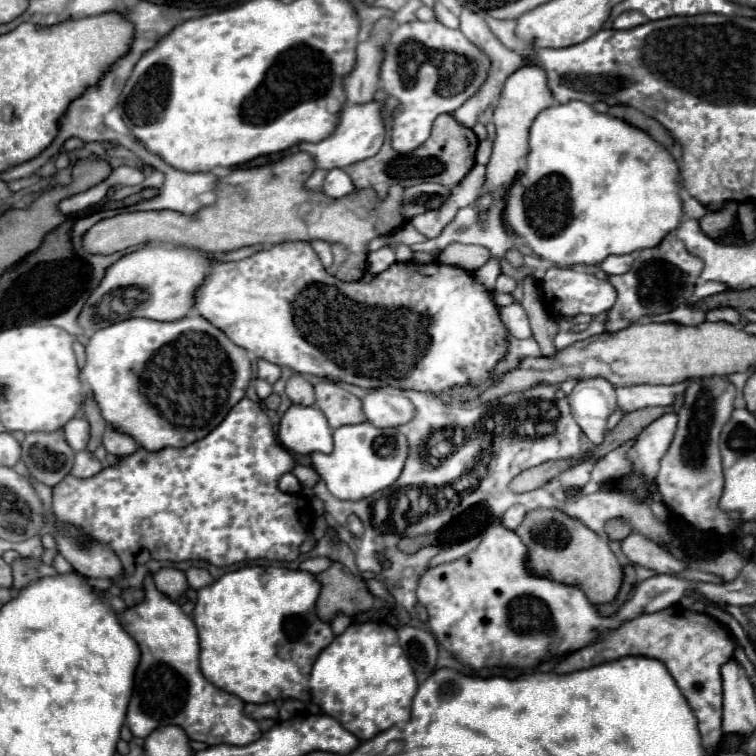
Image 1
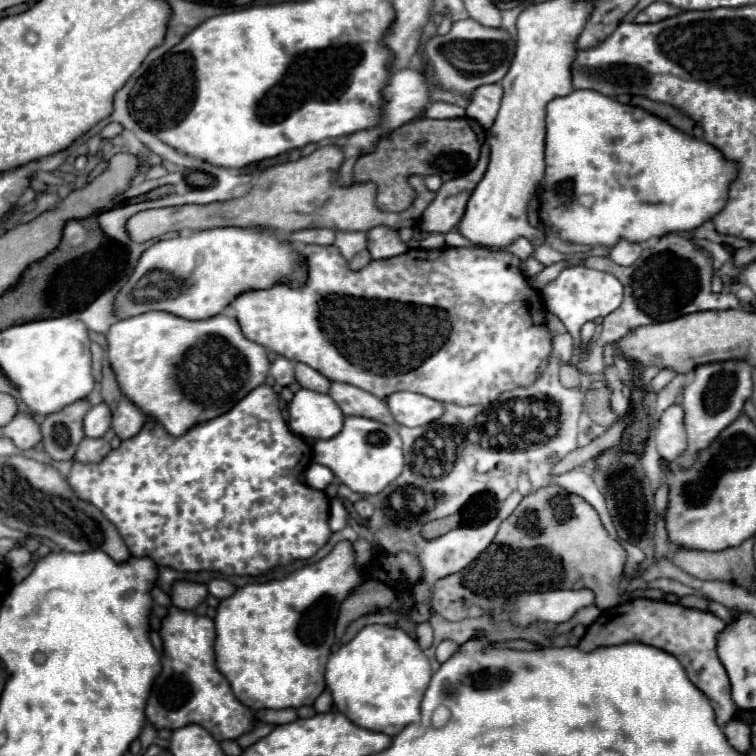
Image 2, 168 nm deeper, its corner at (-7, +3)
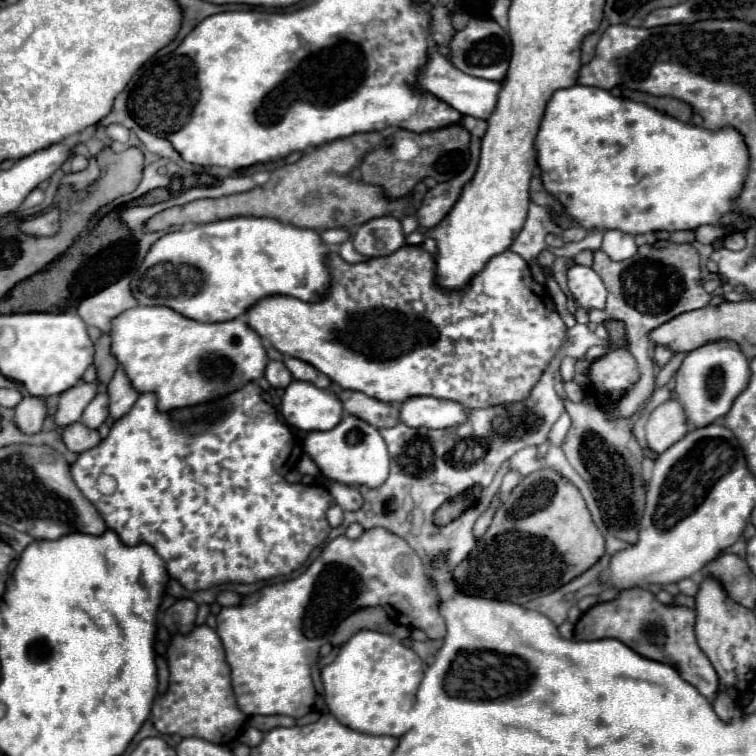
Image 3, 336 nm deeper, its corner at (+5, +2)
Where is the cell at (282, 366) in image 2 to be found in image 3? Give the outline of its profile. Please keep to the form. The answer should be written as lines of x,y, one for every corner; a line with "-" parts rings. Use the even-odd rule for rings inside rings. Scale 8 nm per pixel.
270,361
266,367
266,379
272,387
288,387
292,383
292,373
282,361

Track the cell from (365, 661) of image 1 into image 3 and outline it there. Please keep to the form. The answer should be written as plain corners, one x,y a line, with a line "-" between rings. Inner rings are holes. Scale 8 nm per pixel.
378,631
356,633
322,669
330,713
346,727
366,735
402,737
408,731
408,713
416,703
416,691
422,677
422,659
398,639

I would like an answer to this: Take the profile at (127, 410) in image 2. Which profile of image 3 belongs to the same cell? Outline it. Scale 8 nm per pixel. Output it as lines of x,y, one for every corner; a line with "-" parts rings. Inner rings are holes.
118,367
112,381
108,383
108,395
110,395
110,417
120,419
130,411
130,407
136,403
140,393
128,383
128,375
124,375
124,369

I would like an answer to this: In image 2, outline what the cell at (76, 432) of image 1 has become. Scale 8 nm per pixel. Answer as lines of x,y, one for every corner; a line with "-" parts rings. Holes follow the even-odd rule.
104,402
98,406
92,406
88,410
88,414
84,416
84,434
88,438
102,438
106,434
106,430
110,428
110,420
112,420
112,416

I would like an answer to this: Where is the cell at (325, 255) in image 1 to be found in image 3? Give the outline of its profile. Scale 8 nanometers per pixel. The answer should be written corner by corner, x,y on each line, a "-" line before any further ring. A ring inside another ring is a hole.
326,229
326,231
322,233
322,239
324,239
328,245
340,245
340,243
348,241
350,235
352,235
352,233
350,233
348,229

